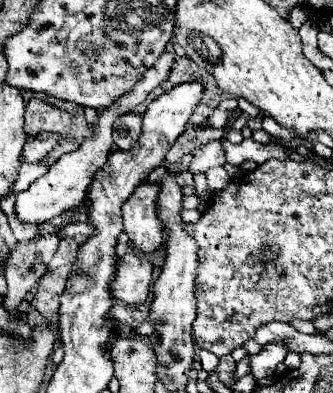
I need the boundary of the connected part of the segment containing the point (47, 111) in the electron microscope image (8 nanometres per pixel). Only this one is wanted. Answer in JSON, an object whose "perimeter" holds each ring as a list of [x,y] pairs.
{"perimeter":[[[31,99],[27,103],[27,119],[25,119],[25,131],[27,133],[67,133],[71,127],[71,115],[67,111],[55,109],[39,99]]]}

